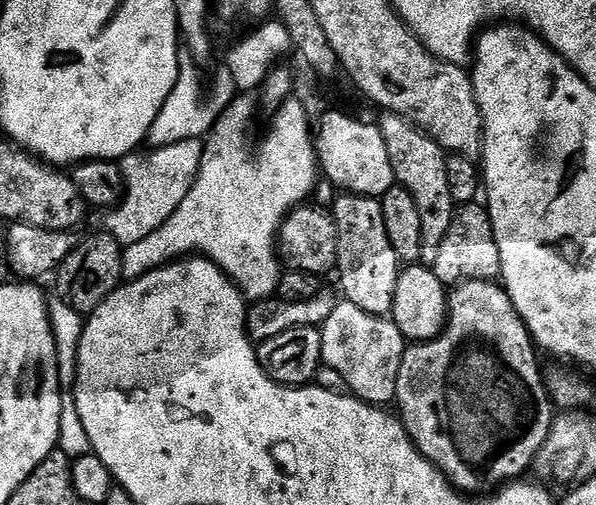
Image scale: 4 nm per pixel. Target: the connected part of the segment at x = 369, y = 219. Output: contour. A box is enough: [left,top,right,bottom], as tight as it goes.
[330,194,402,316]

